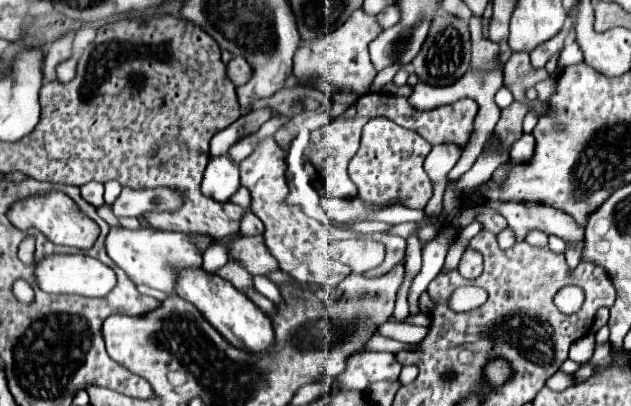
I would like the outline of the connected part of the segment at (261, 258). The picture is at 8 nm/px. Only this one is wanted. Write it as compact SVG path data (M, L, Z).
M263 235L241 237L233 245L229 245L229 258L239 259L251 273L273 273L279 269L277 259L267 249Z

